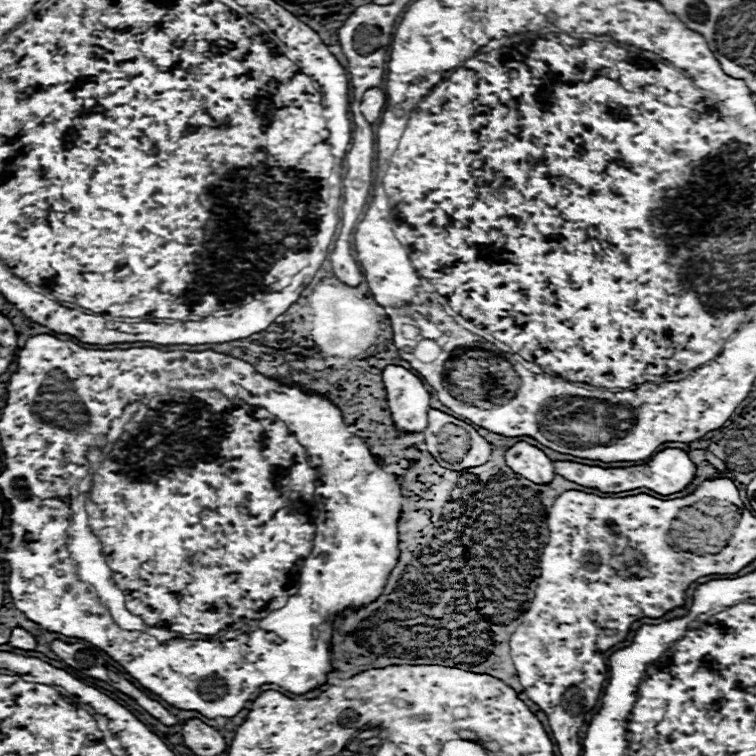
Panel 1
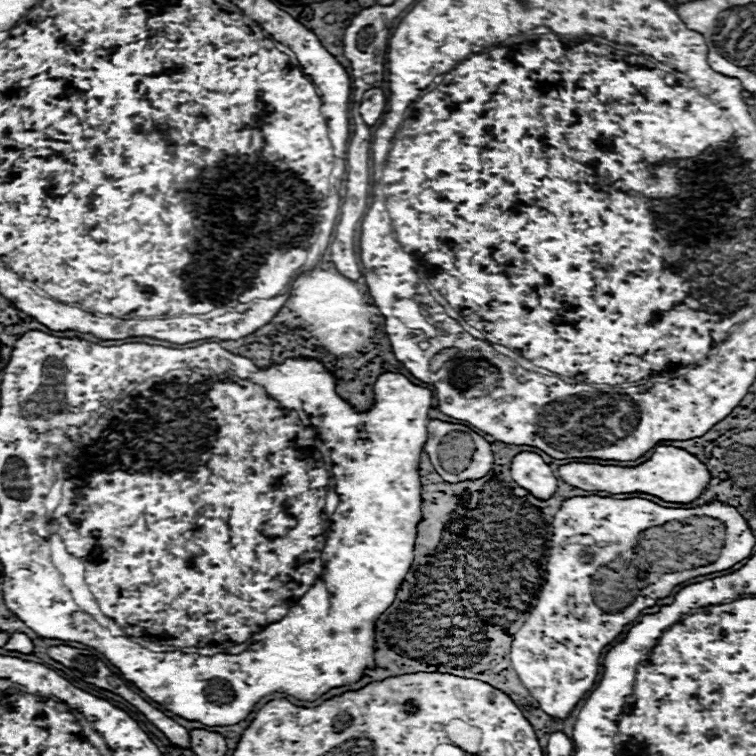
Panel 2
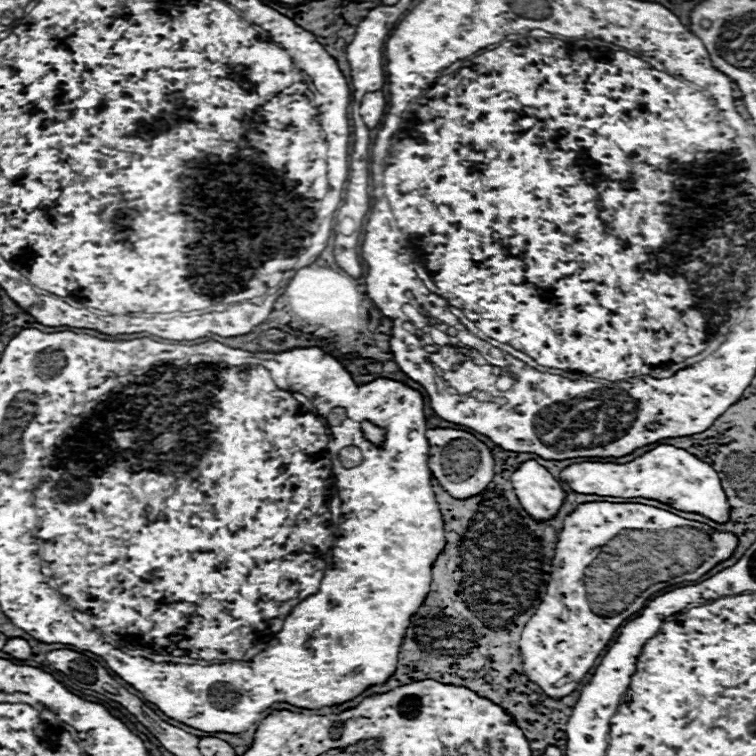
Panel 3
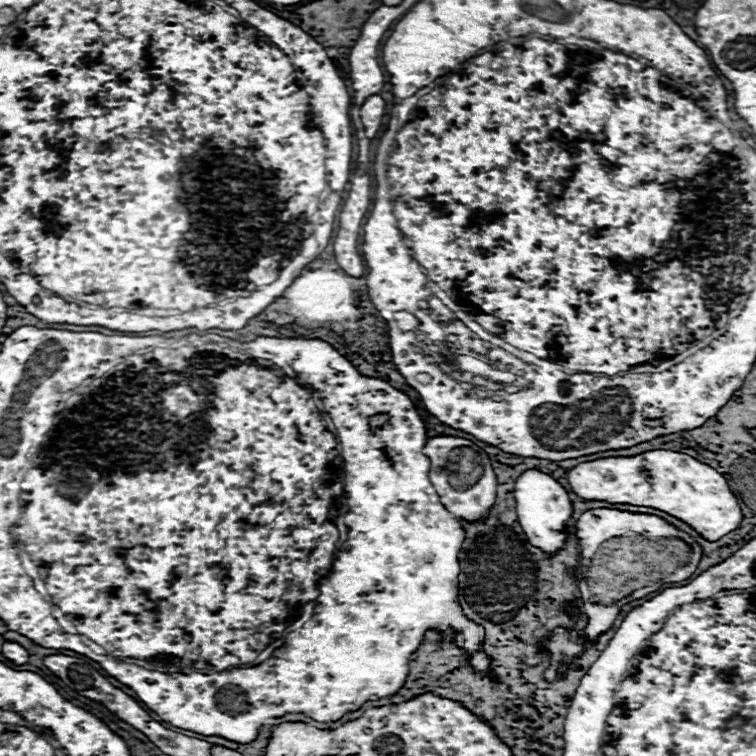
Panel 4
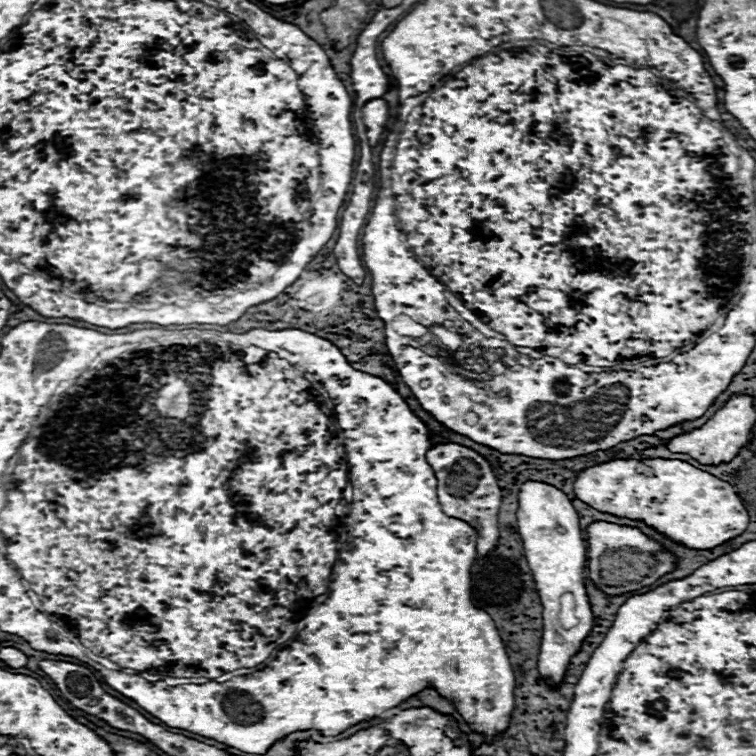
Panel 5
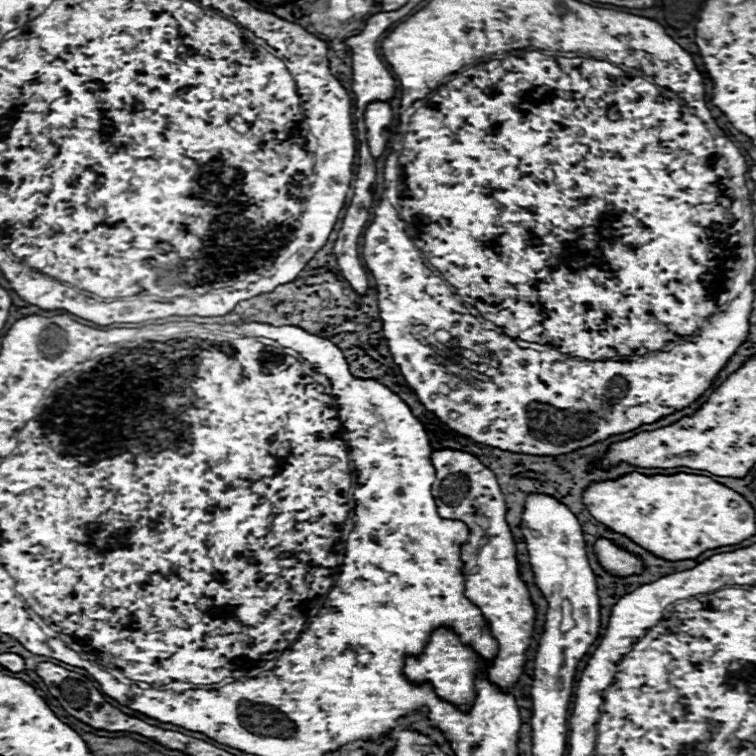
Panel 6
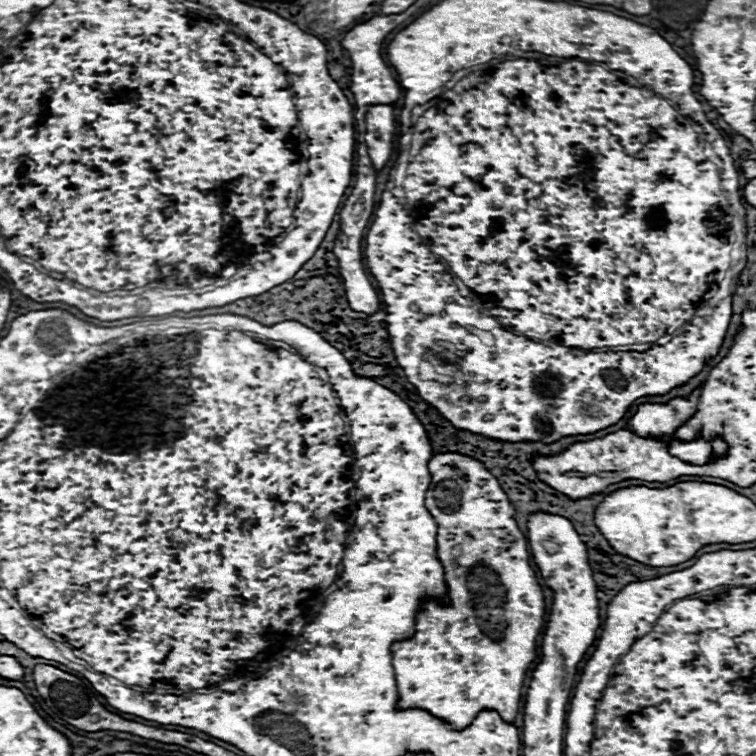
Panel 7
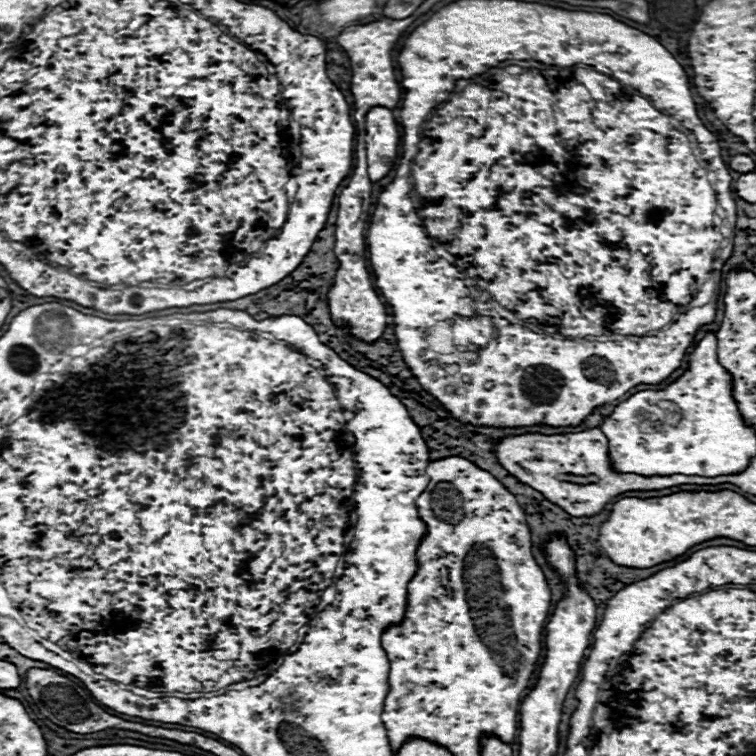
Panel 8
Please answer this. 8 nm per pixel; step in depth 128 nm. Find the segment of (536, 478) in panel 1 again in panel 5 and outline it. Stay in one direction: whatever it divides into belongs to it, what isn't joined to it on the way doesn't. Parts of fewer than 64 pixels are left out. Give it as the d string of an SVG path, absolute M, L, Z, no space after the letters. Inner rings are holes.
M532 480L522 484L522 490L518 494L518 532L522 536L524 554L544 606L544 630L538 654L538 672L554 686L560 686L568 670L570 658L578 654L584 638L588 638L594 628L594 614L584 578L588 560L586 540L582 538L578 512L574 510L568 496L550 484Z

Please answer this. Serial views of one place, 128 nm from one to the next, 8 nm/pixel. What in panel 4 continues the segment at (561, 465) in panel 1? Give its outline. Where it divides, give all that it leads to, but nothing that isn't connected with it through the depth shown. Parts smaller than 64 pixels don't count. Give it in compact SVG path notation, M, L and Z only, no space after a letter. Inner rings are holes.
M652 450L638 456L600 458L584 462L568 474L568 482L572 486L572 492L584 500L646 506L668 512L692 526L692 530L708 542L716 542L722 536L734 532L736 528L740 528L744 518L726 478L708 464L702 464L682 452Z

